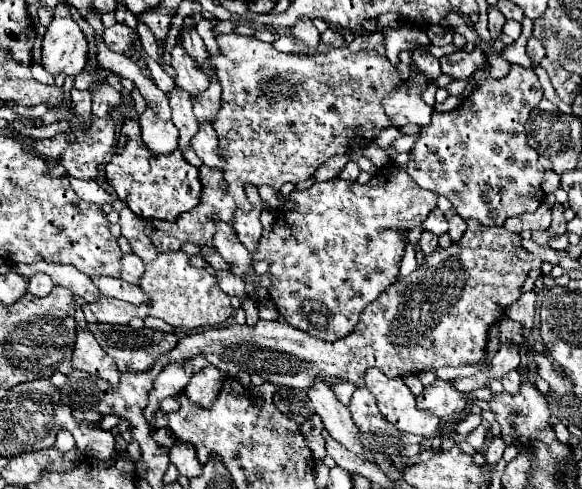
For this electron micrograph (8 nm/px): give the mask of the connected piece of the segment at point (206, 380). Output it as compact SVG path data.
M208 365L204 369L200 369L188 383L188 387L184 389L184 395L196 403L196 405L212 405L220 393L220 385L224 381L224 375Z

